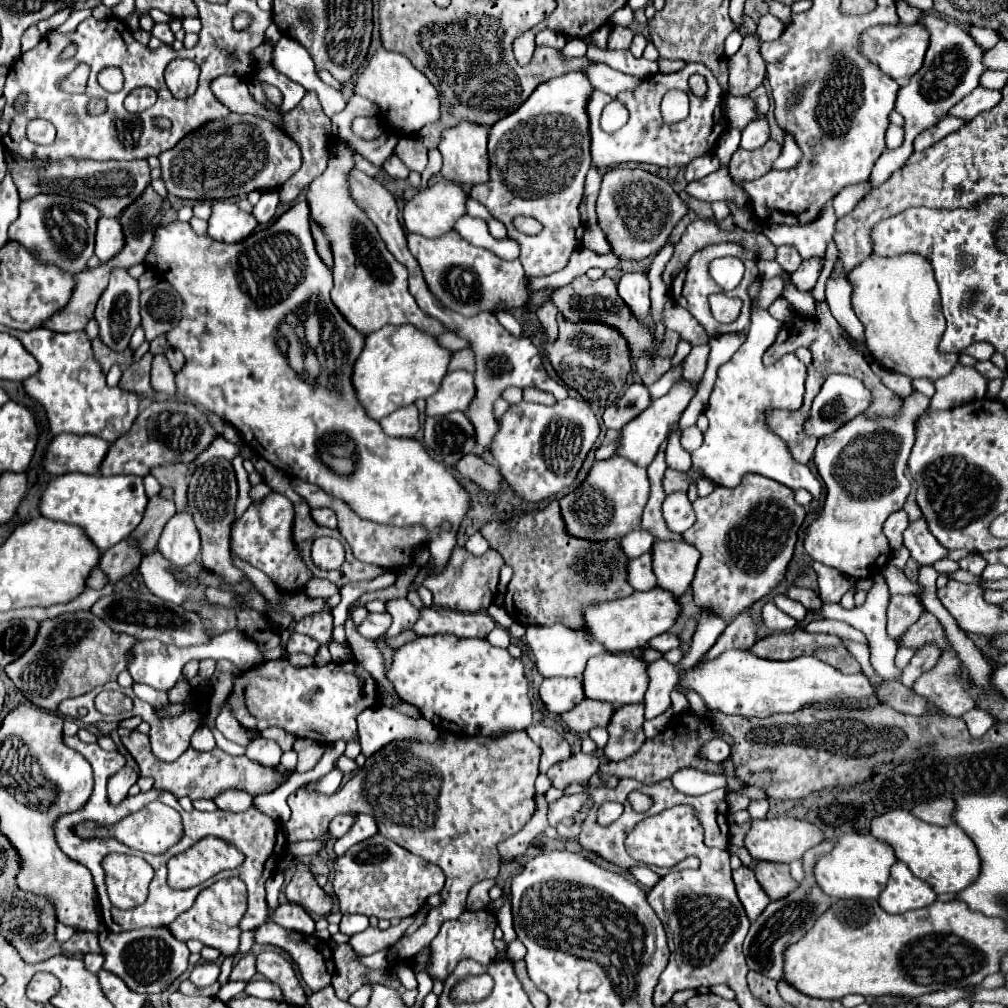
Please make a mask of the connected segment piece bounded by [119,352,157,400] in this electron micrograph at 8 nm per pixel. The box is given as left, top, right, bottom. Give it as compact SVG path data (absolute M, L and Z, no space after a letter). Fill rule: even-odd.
M147 352L139 362L131 364L129 368L123 370L123 378L119 382L121 388L125 390L133 390L139 392L141 396L145 396L147 400L155 400L155 390L149 384L149 370L151 370L151 362L153 362L153 354Z

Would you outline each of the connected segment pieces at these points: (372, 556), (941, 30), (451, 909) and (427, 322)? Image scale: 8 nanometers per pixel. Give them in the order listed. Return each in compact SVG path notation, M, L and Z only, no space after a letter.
M291 478L291 486L297 494L301 494L307 504L311 508L333 508L337 512L337 518L339 518L339 532L343 534L343 538L349 542L351 550L353 550L353 556L365 564L375 564L375 566L383 566L383 568L395 568L395 570L401 570L405 566L411 564L411 554L417 546L421 544L427 544L429 540L429 534L427 530L423 530L421 526L405 526L405 528L397 528L397 526L383 526L383 524L377 524L377 522L371 522L371 520L363 520L359 518L343 500L339 498L331 498L331 494L327 494L323 488L315 486L315 484L307 484L299 478Z
M925 14L921 24L929 30L931 34L931 44L929 50L925 54L925 62L923 68L911 78L911 82L907 86L903 86L897 94L897 102L895 102L895 110L905 118L905 142L901 148L897 150L885 150L879 160L873 166L873 172L869 176L869 184L871 190L881 186L895 170L899 170L907 158L913 154L913 140L919 132L935 126L937 120L941 120L943 116L947 116L949 108L955 106L961 98L965 98L971 90L975 90L979 86L979 78L985 72L985 66L981 64L983 58L983 50L975 44L975 40L959 26L945 22L941 18L935 18L933 14Z
M513 732L505 738L467 738L455 734L443 734L435 742L391 742L367 758L365 766L335 794L327 796L321 792L309 792L307 784L289 796L291 820L283 826L289 842L313 840L327 830L327 824L337 814L371 814L379 826L379 834L407 848L409 852L425 858L431 864L437 864L445 874L445 886L439 892L441 904L431 908L425 918L425 924L419 926L415 934L409 938L401 938L393 948L393 956L401 960L411 960L419 948L431 944L439 926L445 920L455 920L465 912L465 900L473 884L485 878L493 878L499 874L499 852L497 844L517 834L525 822L531 818L535 810L535 778L539 776L539 756L541 750L533 744L527 732Z
M331 136L327 142L327 152L327 170L307 188L307 202L313 222L321 228L333 252L335 286L331 290L331 298L339 312L363 334L371 334L373 330L379 330L387 324L413 324L415 328L433 336L449 332L447 326L443 326L439 320L419 310L415 298L409 294L407 268L389 254L387 244L379 238L379 232L367 218L367 212L357 206L355 198L351 198L347 176L355 168L353 156L357 154L351 142L339 136Z

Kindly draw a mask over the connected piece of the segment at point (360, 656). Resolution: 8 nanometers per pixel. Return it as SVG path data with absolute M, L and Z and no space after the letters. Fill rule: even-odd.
M351 605L348 608L348 616L345 621L345 628L347 628L347 642L351 644L353 648L353 654L355 654L355 660L359 660L363 664L365 670L371 672L371 676L381 684L381 688L385 692L389 692L393 696L395 702L401 702L401 698L397 696L393 684L387 680L387 672L385 672L385 662L383 662L383 654L377 646L377 642L373 640L367 640L363 638L361 634L357 634L357 630L353 628L353 621L350 618L350 612L353 611L356 607Z

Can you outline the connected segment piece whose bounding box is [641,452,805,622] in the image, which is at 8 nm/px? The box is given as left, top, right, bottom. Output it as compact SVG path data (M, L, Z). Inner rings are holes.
M659 452L649 464L651 496L643 510L641 528L653 534L657 540L683 540L693 544L701 552L701 560L691 582L695 602L703 610L717 612L721 618L731 622L737 614L747 610L751 604L767 596L785 576L793 546L797 542L797 530L805 520L805 508L793 500L793 490L769 480L759 474L745 474L743 482L733 488L713 490L705 498L693 502L697 522L681 534L673 534L663 526L661 504L665 498L663 474L665 456Z

